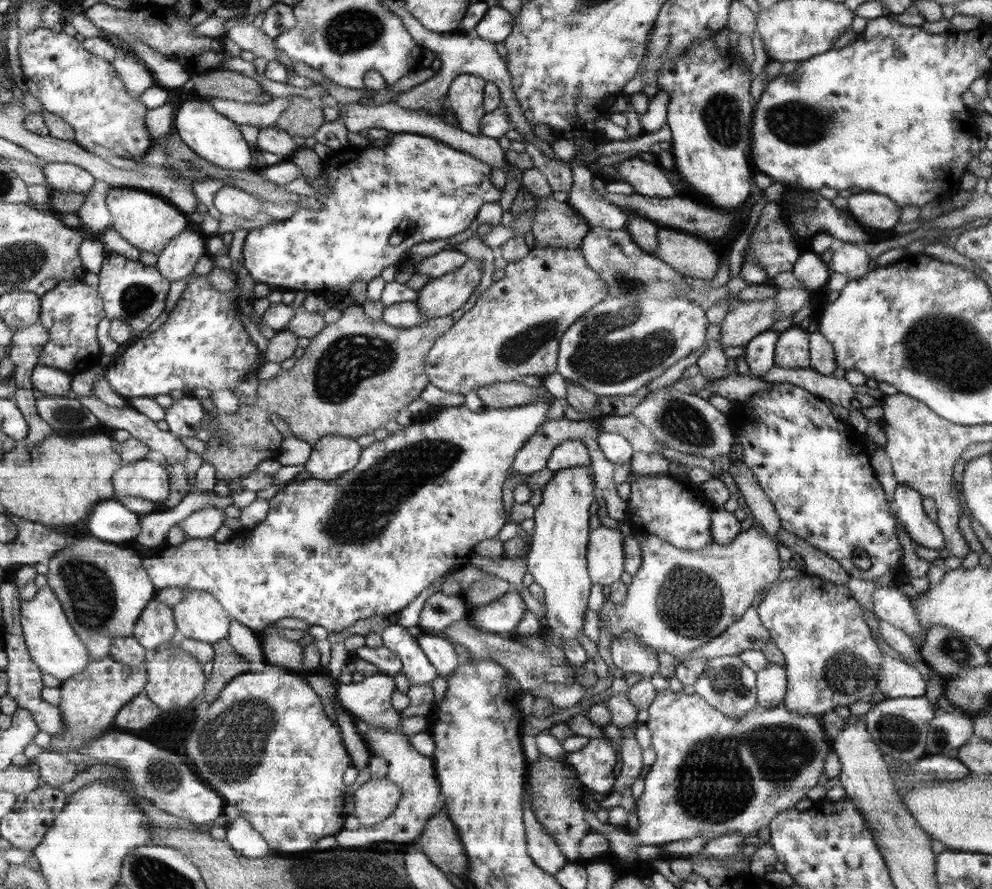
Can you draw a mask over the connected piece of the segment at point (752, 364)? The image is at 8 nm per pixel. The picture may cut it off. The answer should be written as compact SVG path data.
M768 329L745 344L745 359L752 377L760 378L775 365L775 346L779 339L778 334Z

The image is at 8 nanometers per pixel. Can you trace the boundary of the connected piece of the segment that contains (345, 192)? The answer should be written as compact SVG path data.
M394 133L391 137L390 143L383 148L379 148L378 146L366 146L363 149L348 148L335 151L327 158L322 159L323 167L321 173L315 180L308 182L308 184L313 187L320 187L326 183L326 194L323 194L323 191L321 191L321 195L316 197L316 199L324 205L322 209L313 210L300 207L298 211L284 221L278 220L276 223L248 231L246 238L244 238L242 250L243 265L256 283L267 284L272 290L280 289L295 292L298 290L320 291L321 293L330 295L334 301L342 300L342 298L348 296L351 284L356 278L360 278L360 280L364 280L364 282L368 284L375 276L380 275L384 268L388 268L388 266L398 268L399 262L402 262L402 254L404 254L410 246L420 244L420 242L428 242L429 240L442 240L442 238L456 236L456 234L468 230L470 224L476 220L478 210L480 210L484 204L500 203L502 189L496 188L496 186L490 182L490 165L485 163L482 159L476 158L466 151L461 151L444 141L439 141L428 135Z

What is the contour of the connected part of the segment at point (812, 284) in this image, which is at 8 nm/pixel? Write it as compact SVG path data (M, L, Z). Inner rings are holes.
M813 250L801 254L791 271L806 289L818 292L825 288L832 273L829 265L822 261L821 255Z

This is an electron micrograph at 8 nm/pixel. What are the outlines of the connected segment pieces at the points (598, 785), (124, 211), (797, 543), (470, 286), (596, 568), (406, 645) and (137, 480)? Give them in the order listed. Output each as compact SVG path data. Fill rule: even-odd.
M590 738L588 745L564 758L579 775L589 790L610 793L614 784L614 764L618 756L608 746L608 741Z
M110 188L106 194L106 205L113 216L112 229L118 231L132 246L144 252L158 254L180 233L189 228L186 216L179 207L168 204L151 193L136 189Z
M780 528L778 542L792 551L796 551L806 564L805 573L829 580L834 584L846 585L851 574L842 565L820 549L808 545L802 538Z
M469 258L469 261L441 276L429 280L413 300L419 306L423 316L428 319L442 318L463 308L472 296L482 278L480 261Z
M600 526L592 530L588 546L588 570L596 584L609 586L626 570L624 536L618 529Z
M394 622L383 630L381 637L383 646L402 661L404 667L401 672L411 684L426 684L440 677L438 670L420 648L416 637L410 635L405 626Z
M138 460L126 463L111 479L115 483L115 495L145 498L150 502L162 502L170 494L168 472L156 464L156 460Z

